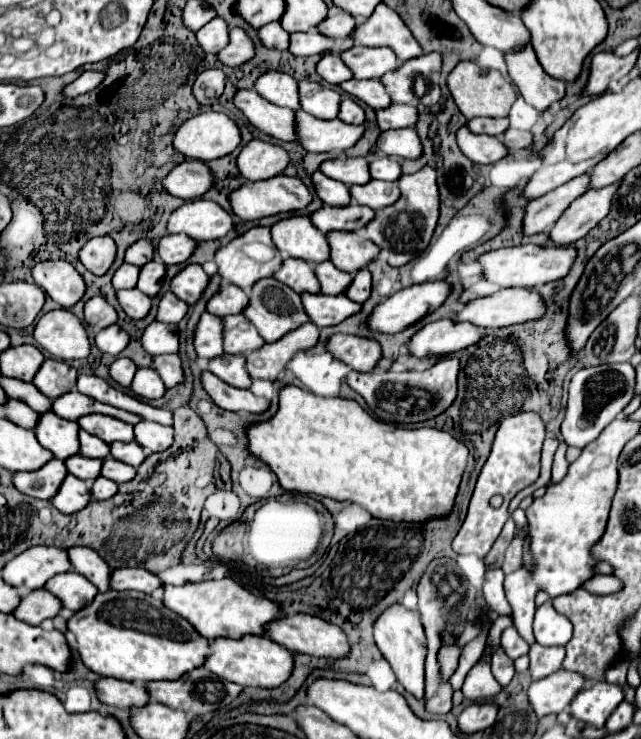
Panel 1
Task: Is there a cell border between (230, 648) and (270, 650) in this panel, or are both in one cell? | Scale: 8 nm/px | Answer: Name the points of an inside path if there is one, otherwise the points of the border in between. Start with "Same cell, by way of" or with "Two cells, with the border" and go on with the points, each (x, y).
Same cell, by way of (250, 648)

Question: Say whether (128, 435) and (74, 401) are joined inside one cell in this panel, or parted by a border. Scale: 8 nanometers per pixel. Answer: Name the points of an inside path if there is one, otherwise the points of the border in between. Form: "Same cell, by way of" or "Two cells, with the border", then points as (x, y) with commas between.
Two cells, with the border (78, 422), (78, 419), (84, 417), (84, 415), (101, 413), (102, 415), (121, 419), (133, 426)

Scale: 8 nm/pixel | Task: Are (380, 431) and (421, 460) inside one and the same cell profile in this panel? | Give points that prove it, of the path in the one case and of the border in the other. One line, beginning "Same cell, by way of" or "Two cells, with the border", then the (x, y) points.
Same cell, by way of (401, 447)

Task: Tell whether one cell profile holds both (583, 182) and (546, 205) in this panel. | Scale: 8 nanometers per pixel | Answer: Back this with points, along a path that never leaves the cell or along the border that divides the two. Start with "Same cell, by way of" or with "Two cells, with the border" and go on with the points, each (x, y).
Same cell, by way of (563, 194)

